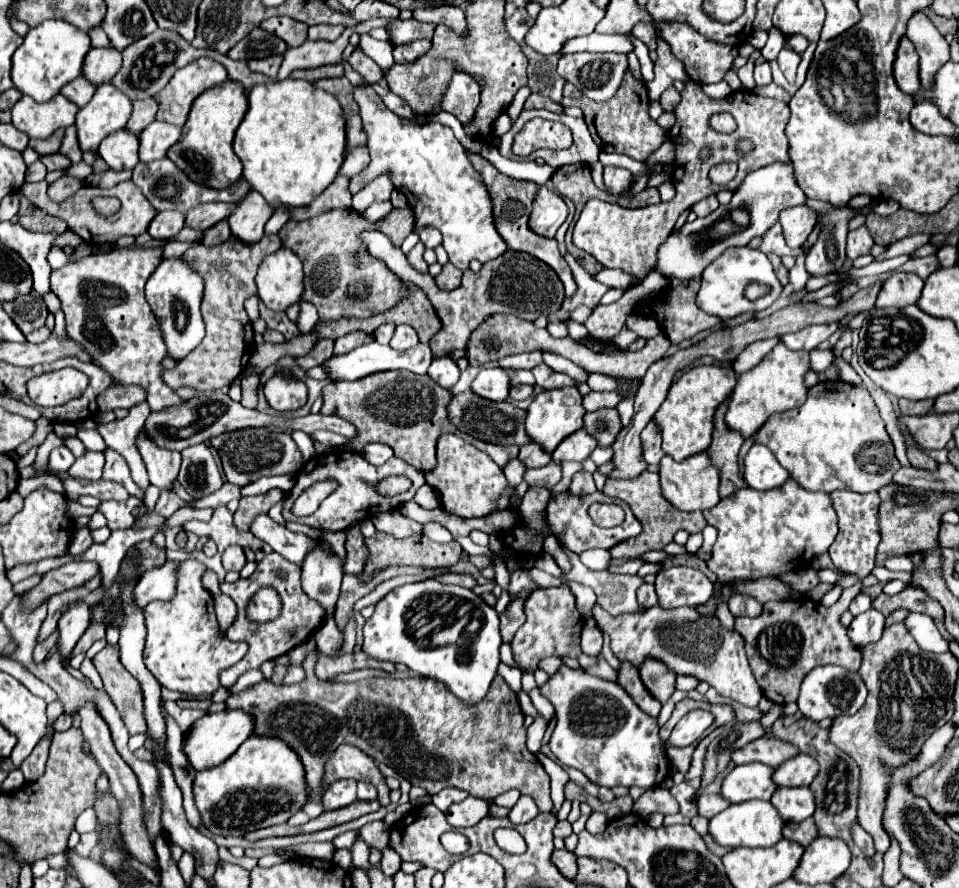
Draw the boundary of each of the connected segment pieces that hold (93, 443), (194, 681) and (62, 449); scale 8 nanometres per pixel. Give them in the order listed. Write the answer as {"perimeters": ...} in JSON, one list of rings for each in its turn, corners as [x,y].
{"perimeters":[[[[78,428],[78,434],[76,434],[82,444],[88,448],[88,450],[104,450],[106,444],[104,440],[100,438],[100,434],[96,430],[90,430],[90,428]]],[[[184,560],[180,564],[180,584],[176,588],[176,596],[170,602],[150,602],[144,608],[148,626],[144,662],[148,660],[148,670],[156,674],[156,680],[164,688],[178,690],[188,696],[212,696],[220,688],[218,674],[242,660],[248,651],[247,643],[232,642],[220,634],[214,600],[200,580],[204,570],[206,566],[198,560]]],[[[58,446],[50,452],[50,458],[48,458],[48,466],[46,466],[46,472],[48,474],[62,474],[68,470],[68,466],[72,466],[74,462],[74,454],[66,448],[66,446]]]]}

